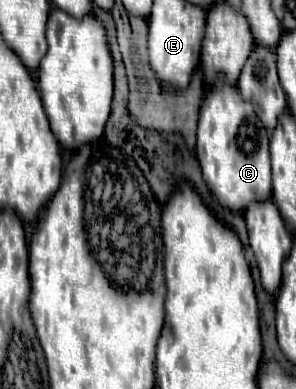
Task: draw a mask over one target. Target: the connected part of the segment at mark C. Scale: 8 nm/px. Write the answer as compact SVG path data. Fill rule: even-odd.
M215 84L205 92L195 152L203 170L203 178L213 190L213 196L233 214L245 212L251 202L263 202L271 198L269 136L253 106L241 100L235 86Z

